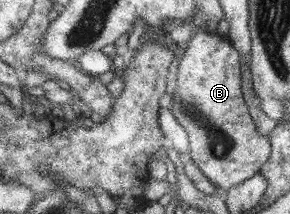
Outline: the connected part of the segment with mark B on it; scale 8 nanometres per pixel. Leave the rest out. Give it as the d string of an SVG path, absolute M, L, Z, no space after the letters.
M195 22L194 31L183 47L184 54L177 66L175 88L171 93L170 112L188 136L187 159L216 187L216 193L223 195L230 187L237 187L238 184L260 172L270 155L269 135L258 136L254 123L248 115L240 89L240 68L238 67L240 53L226 40L226 37L209 33L204 29L204 25Z

